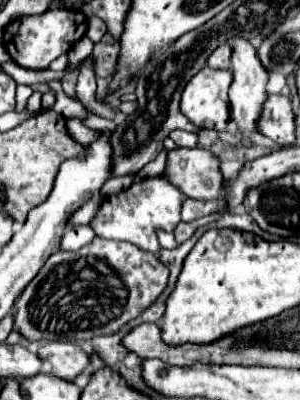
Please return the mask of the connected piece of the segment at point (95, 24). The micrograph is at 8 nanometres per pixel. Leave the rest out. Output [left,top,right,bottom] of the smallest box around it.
[87,18,107,42]

